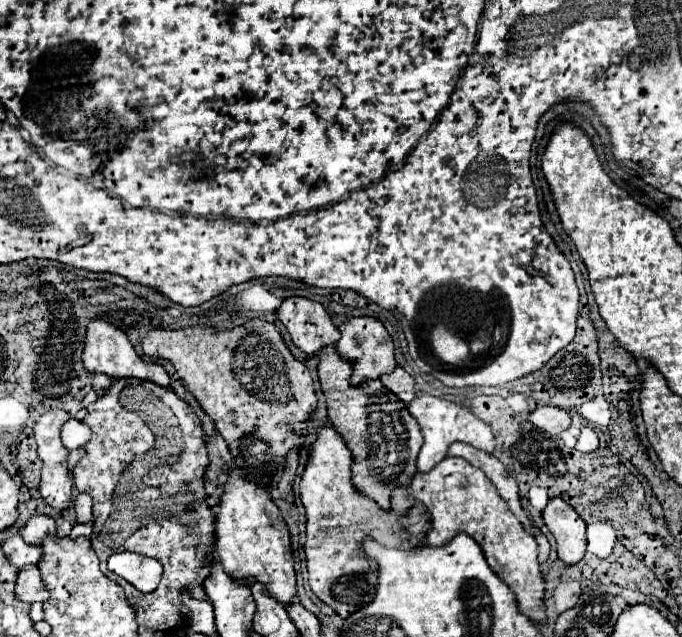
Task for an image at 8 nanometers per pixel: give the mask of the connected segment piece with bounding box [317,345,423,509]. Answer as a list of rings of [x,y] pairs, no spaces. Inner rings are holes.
[[[333,345],[319,351],[319,381],[327,401],[329,423],[345,439],[353,453],[353,483],[355,487],[377,501],[383,509],[389,509],[389,493],[399,485],[407,485],[417,471],[415,461],[423,445],[423,435],[417,421],[407,411],[405,403],[391,393],[379,379],[367,379],[359,385],[351,385],[353,363],[343,359]]]

